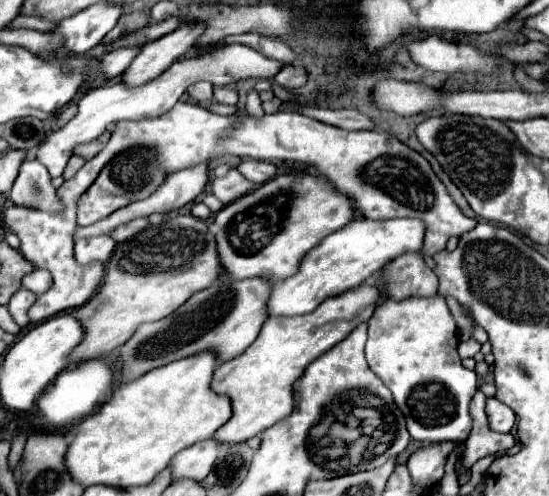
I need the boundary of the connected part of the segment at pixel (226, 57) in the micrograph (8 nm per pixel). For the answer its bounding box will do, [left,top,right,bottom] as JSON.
[37,45,283,177]

